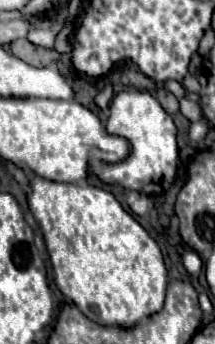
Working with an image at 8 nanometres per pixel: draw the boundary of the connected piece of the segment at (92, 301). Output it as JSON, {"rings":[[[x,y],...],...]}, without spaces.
{"rings":[[[33,176],[33,192],[29,194],[29,208],[39,222],[45,246],[53,264],[55,284],[77,308],[99,326],[121,326],[133,328],[143,318],[157,314],[165,304],[167,290],[167,268],[157,242],[145,232],[145,228],[127,214],[115,196],[107,190],[89,184],[63,184]]]}

